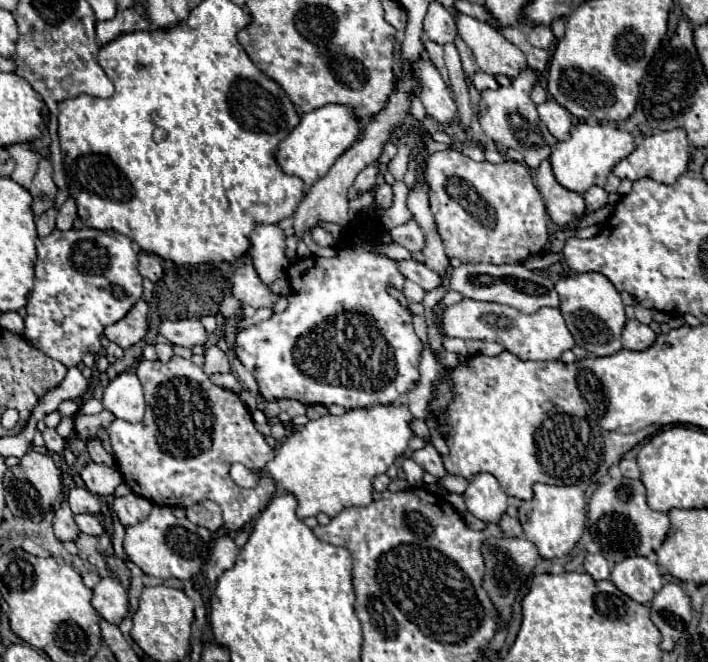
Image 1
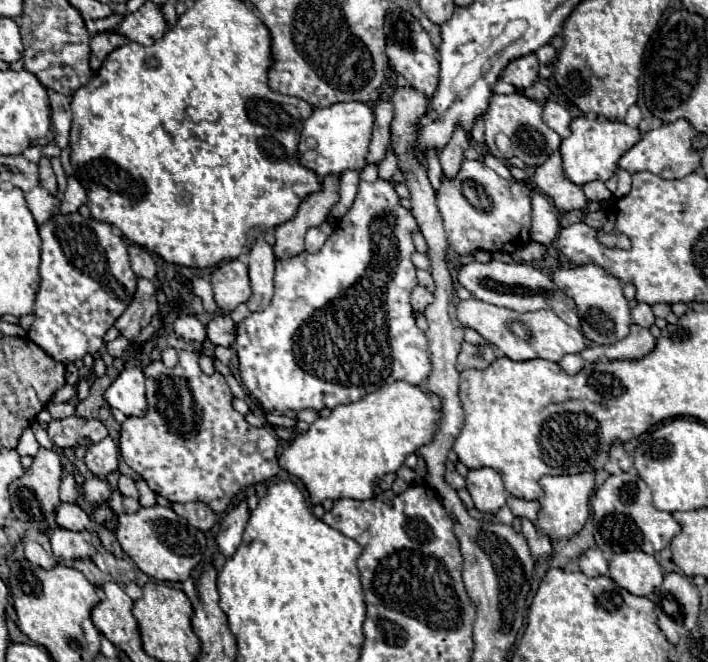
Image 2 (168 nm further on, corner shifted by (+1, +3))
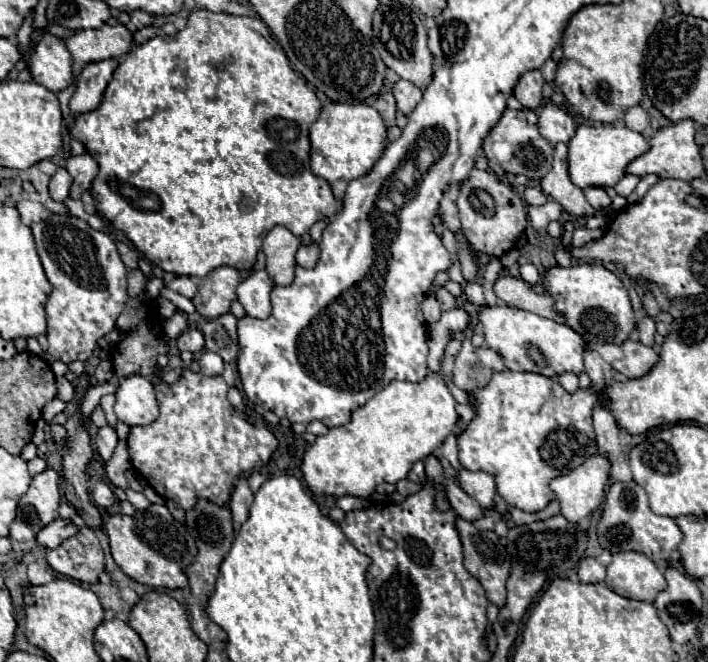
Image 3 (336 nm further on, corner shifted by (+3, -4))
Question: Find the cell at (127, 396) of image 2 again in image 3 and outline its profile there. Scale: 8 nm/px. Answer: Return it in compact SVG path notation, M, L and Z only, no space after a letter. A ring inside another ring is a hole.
M141 375L125 377L115 393L115 415L127 425L153 423L159 415L153 385Z

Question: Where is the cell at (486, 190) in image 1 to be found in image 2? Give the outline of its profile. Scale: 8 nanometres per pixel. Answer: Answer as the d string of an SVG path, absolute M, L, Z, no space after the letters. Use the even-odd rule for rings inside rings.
M463 160L463 168L459 170L459 176L455 180L443 178L443 184L437 192L437 204L439 204L439 212L443 216L449 246L461 256L467 256L469 252L475 252L479 248L483 248L487 252L495 252L495 250L515 252L515 248L521 248L529 240L529 228L531 228L529 194L531 194L531 190L523 182L509 182L509 180L501 178L497 172L487 168L481 160Z

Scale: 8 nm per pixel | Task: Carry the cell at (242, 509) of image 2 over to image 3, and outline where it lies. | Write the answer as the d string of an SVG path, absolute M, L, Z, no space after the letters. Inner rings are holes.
M245 479L239 481L239 485L235 487L233 495L231 495L231 501L229 501L229 509L231 509L231 515L233 515L233 529L239 531L241 523L245 523L245 519L249 517L249 507L253 503L253 493L247 485Z

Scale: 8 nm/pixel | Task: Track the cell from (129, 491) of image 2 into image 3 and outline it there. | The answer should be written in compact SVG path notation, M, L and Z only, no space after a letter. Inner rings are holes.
M127 489L127 499L129 499L129 503L131 503L135 509L141 509L141 511L151 505L151 503L145 499L143 493L135 493L133 489Z

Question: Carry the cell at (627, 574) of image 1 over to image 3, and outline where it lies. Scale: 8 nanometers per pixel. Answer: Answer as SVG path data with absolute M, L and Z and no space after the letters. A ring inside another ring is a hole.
M637 551L615 553L607 567L607 587L621 597L635 601L655 601L657 593L665 589L665 577L657 565Z

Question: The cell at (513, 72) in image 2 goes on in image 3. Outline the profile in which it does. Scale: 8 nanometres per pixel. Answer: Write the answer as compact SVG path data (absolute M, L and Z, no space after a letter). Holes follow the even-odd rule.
M533 69L533 71L527 71L519 77L515 89L513 89L513 95L517 97L517 101L527 107L527 109L537 109L537 105L541 103L543 95L541 95L541 87L543 87L543 75L541 71Z

